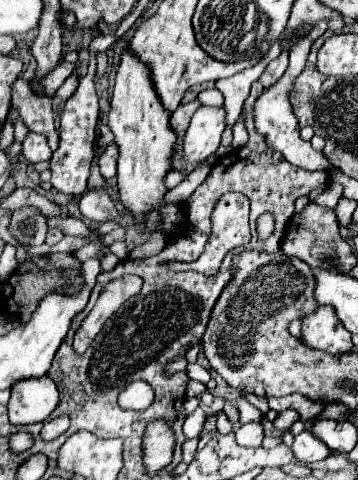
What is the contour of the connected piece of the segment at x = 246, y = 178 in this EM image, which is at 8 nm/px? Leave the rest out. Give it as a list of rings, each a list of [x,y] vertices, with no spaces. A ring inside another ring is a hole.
[[[255,81],[243,105],[243,113],[247,117],[247,129],[249,129],[249,143],[235,151],[231,155],[233,163],[217,163],[211,171],[211,175],[207,177],[207,181],[203,185],[197,187],[197,191],[189,197],[187,203],[215,203],[219,195],[227,193],[227,191],[235,191],[235,193],[243,193],[247,195],[250,203],[249,223],[251,228],[251,243],[245,247],[239,247],[239,251],[243,249],[254,250],[259,252],[275,253],[279,251],[279,243],[283,239],[283,233],[287,229],[287,221],[293,215],[293,203],[297,197],[301,195],[309,195],[313,189],[317,189],[321,185],[321,189],[325,189],[329,185],[329,175],[325,171],[305,171],[299,169],[295,165],[291,165],[289,161],[283,161],[283,157],[279,157],[279,153],[267,149],[267,145],[263,145],[261,137],[255,133],[253,121],[253,107],[263,91],[263,86],[259,81]],[[263,213],[271,213],[275,219],[275,229],[271,233],[271,237],[267,241],[259,241],[257,238],[256,221]]]

